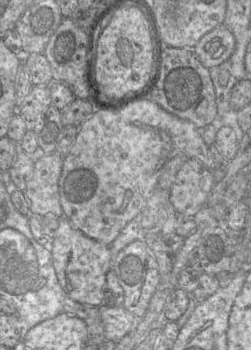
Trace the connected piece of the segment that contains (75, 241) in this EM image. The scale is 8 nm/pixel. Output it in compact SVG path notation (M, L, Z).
M58 217L58 219L59 227L50 249L58 281L68 298L99 307L104 304L106 275L111 270L111 250L109 246L84 235L66 217Z

